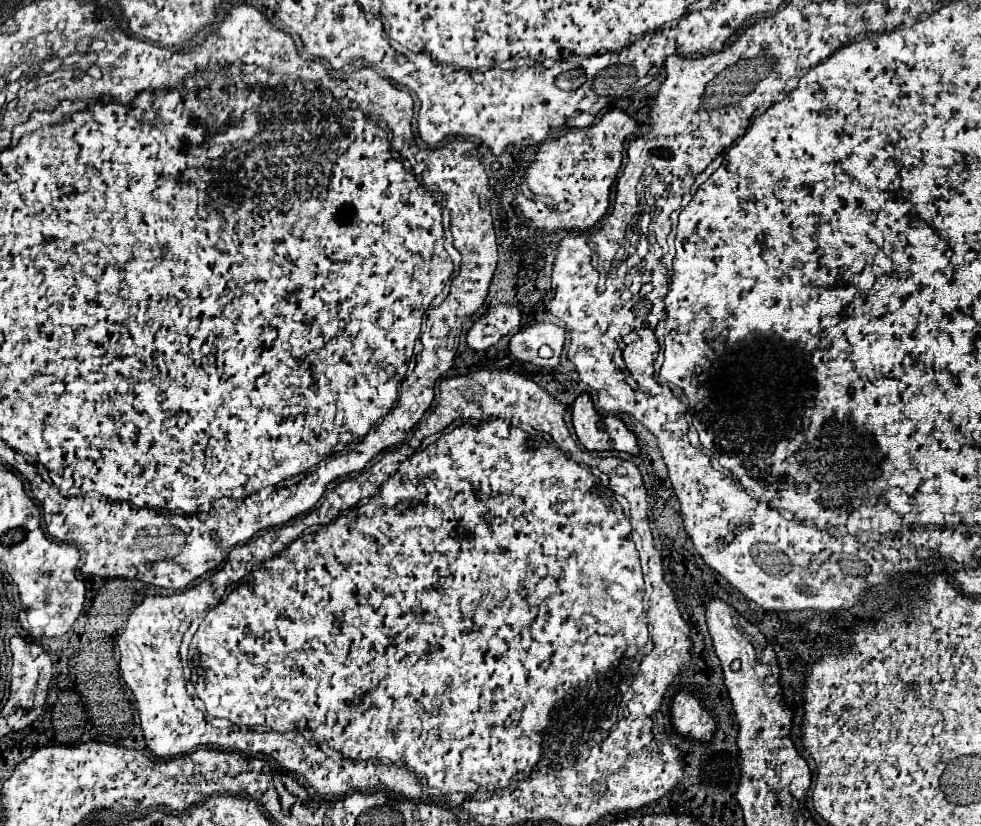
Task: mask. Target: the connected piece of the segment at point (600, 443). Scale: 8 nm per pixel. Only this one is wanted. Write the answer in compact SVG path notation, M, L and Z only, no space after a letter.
M580 394L572 406L572 424L580 444L586 450L614 450L628 452L632 456L640 454L636 436L626 428L626 424L616 416L600 416L594 410L590 394Z

